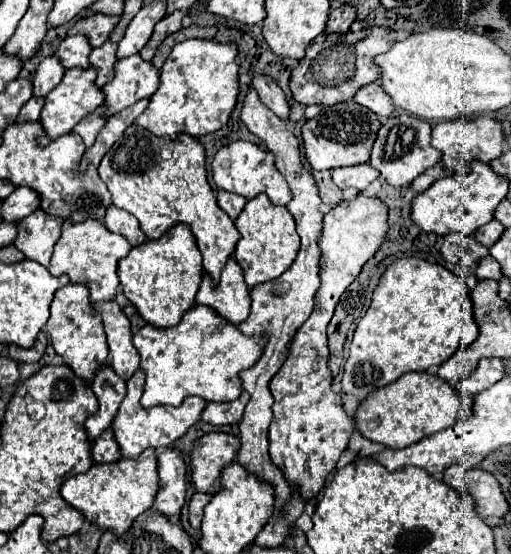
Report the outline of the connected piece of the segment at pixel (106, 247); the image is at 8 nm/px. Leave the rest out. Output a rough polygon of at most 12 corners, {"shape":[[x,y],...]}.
{"shape":[[67,220],[49,272],[113,300],[127,238],[101,220]]}

